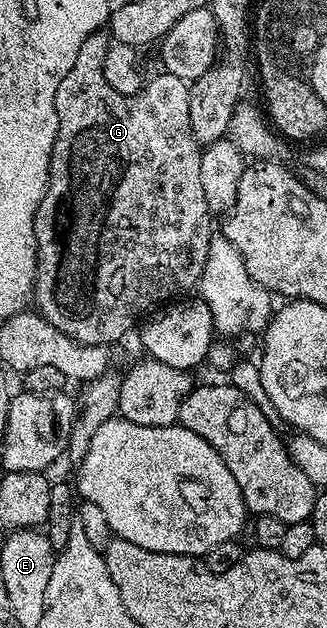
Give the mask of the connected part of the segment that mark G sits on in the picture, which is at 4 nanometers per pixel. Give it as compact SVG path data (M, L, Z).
M104 30L89 35L87 41L83 41L83 49L79 49L79 57L75 59L75 65L71 65L71 73L67 73L67 77L59 81L59 89L55 93L57 136L49 162L49 184L43 201L39 201L39 209L33 222L37 238L37 276L33 282L32 298L35 300L36 310L48 323L55 325L59 333L67 333L67 337L80 343L100 347L113 345L116 339L123 338L133 326L136 328L137 318L144 311L152 312L154 310L152 307L156 303L164 304L166 301L176 300L192 292L198 286L204 263L209 255L209 243L215 236L214 216L209 210L207 197L203 193L203 181L199 178L202 148L191 133L190 84L174 75L160 73L161 75L155 76L150 83L148 80L139 93L134 95L115 93L115 89L107 85L107 77L103 77L103 61L107 57L109 46L111 46L111 39Z

